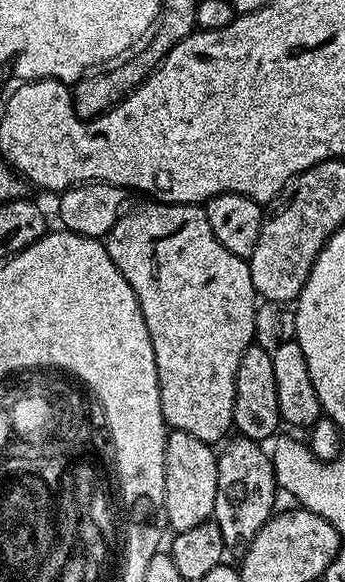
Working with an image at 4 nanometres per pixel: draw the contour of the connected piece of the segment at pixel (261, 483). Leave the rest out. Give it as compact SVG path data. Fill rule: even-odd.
M246 438L234 439L228 439L222 445L222 448L224 447L223 452L221 448L221 451L218 453L217 502L215 503L213 519L217 530L221 530L221 538L227 544L228 549L234 550L234 548L239 548L238 550L243 550L246 549L248 544L253 542L253 538L257 538L261 526L265 526L265 522L271 519L273 513L276 511L275 492L277 493L277 485L268 449L257 440Z

